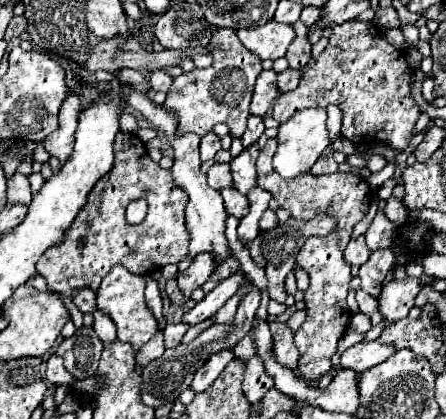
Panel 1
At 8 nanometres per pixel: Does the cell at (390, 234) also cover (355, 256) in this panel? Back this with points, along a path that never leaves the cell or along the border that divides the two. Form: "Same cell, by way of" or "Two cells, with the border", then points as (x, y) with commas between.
Two cells, with the border (371, 252), (370, 248), (366, 245), (365, 236), (366, 231), (368, 231), (376, 216), (379, 201)

